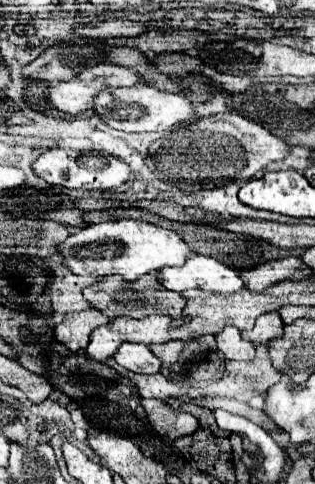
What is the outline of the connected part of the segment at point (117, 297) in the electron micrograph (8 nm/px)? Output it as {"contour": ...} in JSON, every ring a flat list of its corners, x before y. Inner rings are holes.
{"contour":[[105,275,97,283,93,283,91,287,83,289,83,297,91,307,99,309,109,319,121,317,121,315,135,317,135,319,141,319,141,317,147,317,147,315,177,317,185,307,183,297,175,291,163,289,163,285,159,285,159,281,155,281,155,275,143,275,137,281,125,281,119,275]]}

